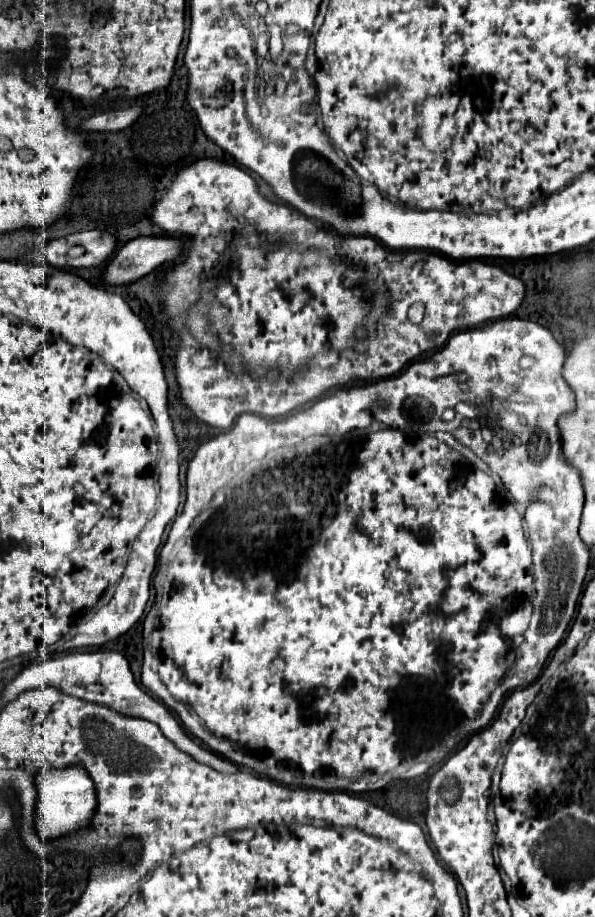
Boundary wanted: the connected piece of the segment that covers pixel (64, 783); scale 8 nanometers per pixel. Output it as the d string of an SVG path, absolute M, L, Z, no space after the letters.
M72 764L66 768L44 766L36 774L36 788L38 788L36 830L42 842L68 836L90 826L96 814L96 790L90 774L80 764Z

